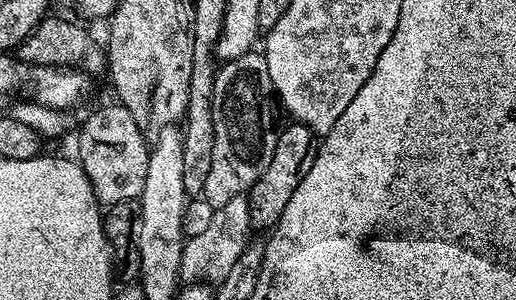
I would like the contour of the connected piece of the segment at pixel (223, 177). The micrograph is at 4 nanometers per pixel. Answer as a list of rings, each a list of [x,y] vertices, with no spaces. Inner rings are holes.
[[[254,50],[234,60],[226,60],[217,68],[211,114],[215,122],[215,150],[211,154],[211,170],[203,199],[214,209],[231,202],[231,198],[245,196],[249,187],[267,170],[275,154],[279,131],[273,125],[275,93],[267,62],[260,51]]]

